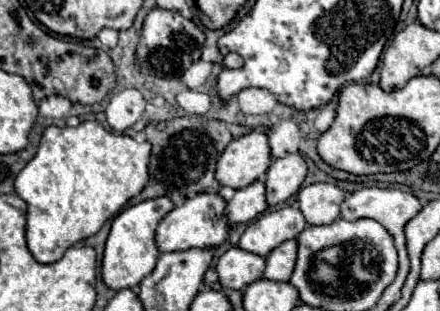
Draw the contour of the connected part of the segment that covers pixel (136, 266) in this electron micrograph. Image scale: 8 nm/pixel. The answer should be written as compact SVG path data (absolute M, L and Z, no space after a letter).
M156 197L156 199L148 199L132 207L126 207L112 221L112 229L110 229L104 259L102 259L102 279L110 289L114 291L120 291L126 287L132 289L156 267L156 257L160 255L156 247L156 227L172 209L174 209L174 203L170 201L170 197Z

